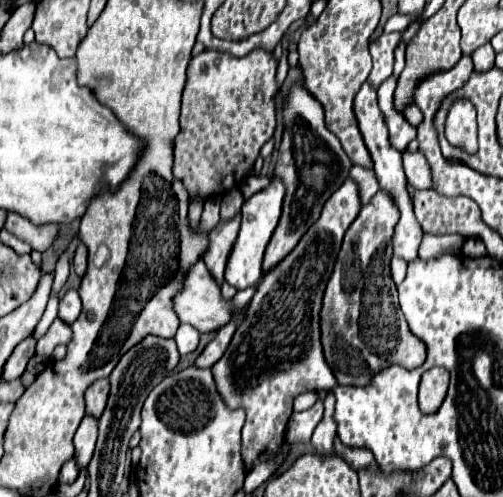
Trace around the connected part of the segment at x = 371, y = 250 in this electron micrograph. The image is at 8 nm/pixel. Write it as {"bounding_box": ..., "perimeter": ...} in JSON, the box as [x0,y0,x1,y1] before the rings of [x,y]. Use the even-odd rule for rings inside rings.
{"bounding_box":[319,190,425,384],"perimeter":[[[379,190],[349,226],[331,280],[323,292],[319,312],[321,344],[323,356],[333,370],[337,384],[369,384],[371,376],[387,366],[387,356],[391,356],[391,364],[401,364],[405,368],[417,368],[425,360],[425,344],[411,334],[399,308],[397,288],[389,272],[393,256],[391,238],[397,220],[397,204],[385,190]]]}

